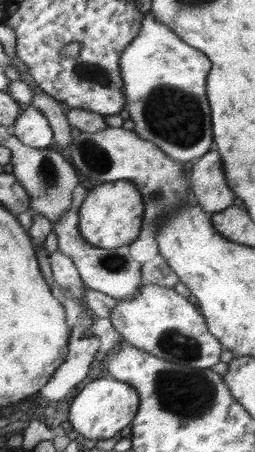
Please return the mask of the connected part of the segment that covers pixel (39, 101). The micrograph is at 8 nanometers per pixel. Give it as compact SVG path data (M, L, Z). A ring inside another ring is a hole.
M37 85L32 87L32 102L30 105L40 109L50 127L53 130L53 140L58 143L58 146L68 149L70 142L74 140L71 132L71 124L68 122L66 115L63 112L62 106L58 104L56 99L50 97L44 90L41 90Z

